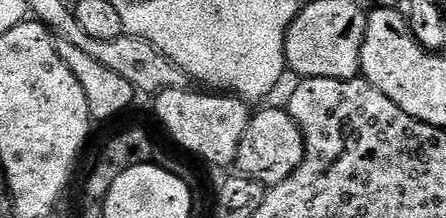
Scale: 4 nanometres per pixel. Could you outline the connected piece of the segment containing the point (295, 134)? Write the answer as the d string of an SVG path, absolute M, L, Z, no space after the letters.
M285 108L262 109L253 114L244 131L244 139L240 139L240 147L236 151L233 168L241 176L256 179L261 185L273 187L284 183L296 167L304 159L304 135Z

